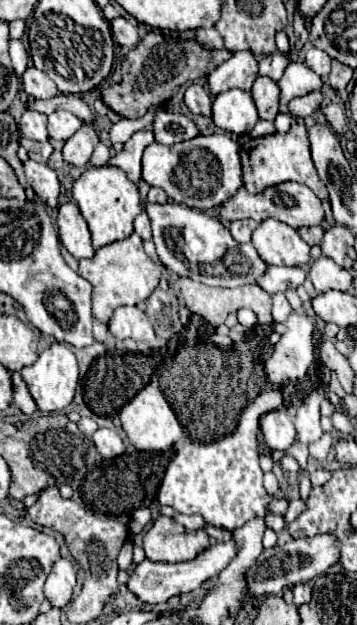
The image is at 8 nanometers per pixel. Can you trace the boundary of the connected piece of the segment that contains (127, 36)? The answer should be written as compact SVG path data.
M117 17L111 21L111 31L113 31L113 37L119 45L125 45L125 47L135 47L139 43L139 35L137 35L137 25L129 19L123 19L123 17Z

